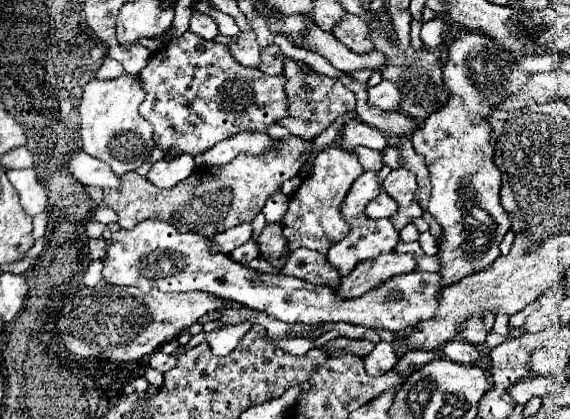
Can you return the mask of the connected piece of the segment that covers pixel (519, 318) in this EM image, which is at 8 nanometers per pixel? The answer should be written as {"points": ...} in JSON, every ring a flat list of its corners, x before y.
{"points":[[536,299,533,303,527,305,522,311,516,313,515,315,512,315,509,318,509,328,519,328,520,330,520,336,517,337,521,337,521,335,525,335,525,333,528,333,524,330,524,325,527,322,527,318,532,313,535,313,535,311,537,311,540,307,541,306,539,305,539,302]]}

